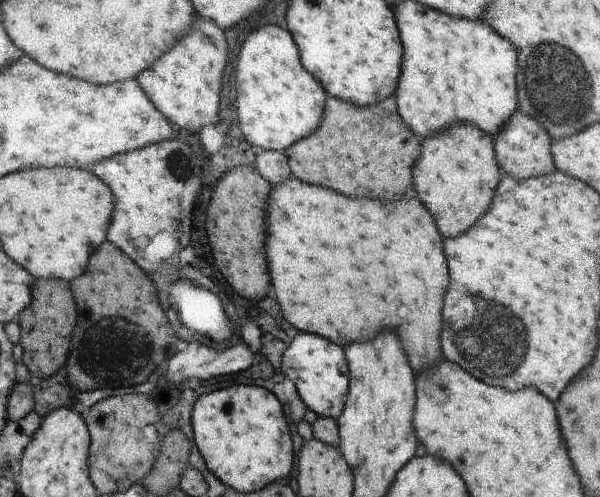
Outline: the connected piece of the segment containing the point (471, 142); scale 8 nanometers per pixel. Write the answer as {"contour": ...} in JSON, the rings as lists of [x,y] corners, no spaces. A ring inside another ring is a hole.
{"contour":[[[460,121],[452,128],[445,128],[443,132],[437,132],[433,136],[421,139],[421,157],[412,169],[412,181],[413,183],[417,181],[417,185],[413,185],[417,189],[415,195],[419,195],[421,201],[425,201],[425,205],[429,205],[432,216],[436,217],[436,224],[440,226],[441,233],[446,238],[457,237],[459,233],[467,231],[491,207],[495,187],[501,179],[491,136],[473,124],[463,124]]]}

